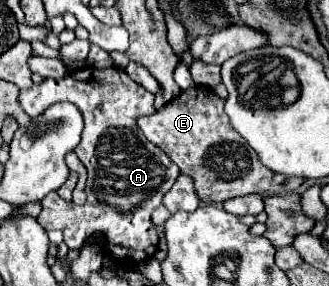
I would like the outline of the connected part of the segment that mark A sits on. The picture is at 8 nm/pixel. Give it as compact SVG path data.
M84 67L80 71L72 71L64 79L44 79L44 83L34 83L28 91L20 91L20 105L24 107L24 111L30 117L36 117L50 105L62 103L62 101L74 103L84 117L84 137L82 137L80 145L76 147L76 155L88 169L88 181L86 181L88 197L86 197L84 205L76 205L70 201L68 211L42 211L36 217L38 223L46 231L60 229L64 233L64 243L70 249L80 249L88 235L102 233L106 239L106 245L102 245L102 249L108 255L116 257L120 265L130 267L134 263L150 259L156 253L156 245L158 245L158 231L156 231L150 215L156 207L162 205L164 193L168 193L172 189L174 181L180 175L180 169L166 157L166 153L162 149L158 149L154 143L150 143L144 137L144 133L138 129L138 123L136 123L138 117L152 115L156 111L154 95L148 93L136 81L132 81L126 75L126 71L122 71L122 69L94 69L94 67Z

